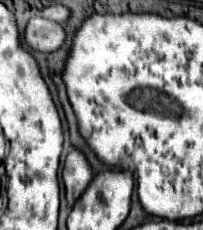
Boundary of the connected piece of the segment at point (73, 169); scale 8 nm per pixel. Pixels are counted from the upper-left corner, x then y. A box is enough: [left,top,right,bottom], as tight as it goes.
[63,149,93,209]

